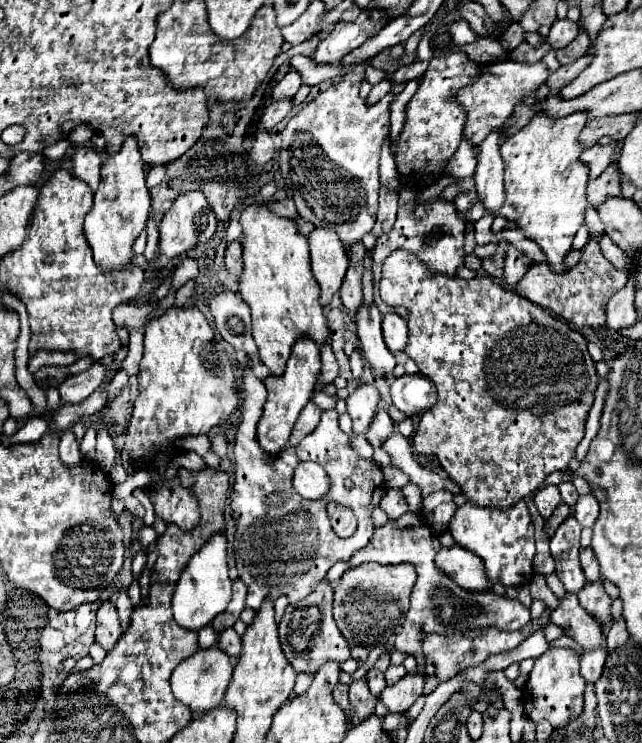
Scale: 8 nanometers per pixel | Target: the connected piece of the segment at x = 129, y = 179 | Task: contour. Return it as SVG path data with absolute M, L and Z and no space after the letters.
M126 136L122 148L114 154L104 154L102 180L94 194L94 206L84 216L84 236L94 252L96 264L106 270L126 268L132 260L132 244L146 228L150 218L150 192L146 186L142 154L138 152L136 136Z

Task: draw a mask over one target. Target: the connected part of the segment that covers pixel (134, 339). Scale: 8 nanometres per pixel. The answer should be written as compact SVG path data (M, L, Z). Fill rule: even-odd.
M140 328L140 330L136 330L136 332L130 334L130 352L128 352L126 360L122 360L122 364L120 364L120 368L118 368L118 370L124 370L128 376L138 374L138 370L140 370L142 334L144 334L144 328Z

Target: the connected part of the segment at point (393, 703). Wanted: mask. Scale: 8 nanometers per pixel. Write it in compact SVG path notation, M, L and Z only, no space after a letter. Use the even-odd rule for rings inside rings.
M406 674L402 680L398 680L398 684L388 686L380 694L380 700L386 704L388 712L406 712L424 692L424 684L426 684L424 674Z

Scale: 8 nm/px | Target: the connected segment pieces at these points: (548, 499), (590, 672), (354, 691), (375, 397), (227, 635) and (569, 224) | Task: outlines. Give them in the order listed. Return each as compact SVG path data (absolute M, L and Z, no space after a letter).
M550 484L550 486L540 488L540 490L534 494L534 502L536 502L536 508L538 508L540 516L542 516L542 518L548 518L562 500L560 500L558 488Z
M596 648L596 650L584 650L580 656L580 674L588 684L596 684L598 676L602 676L602 664L606 664L608 650Z
M354 680L350 684L350 704L352 704L352 720L362 720L374 712L376 698L370 694L366 680Z
M358 386L346 398L348 414L352 416L352 422L354 422L354 426L352 426L354 434L358 434L358 436L366 434L366 428L370 428L370 424L374 420L378 400L380 400L380 394L374 386Z
M226 628L218 634L218 648L224 650L230 656L238 656L240 654L240 636L236 634L234 628Z
M542 110L500 146L504 158L506 202L498 214L510 222L518 222L526 238L538 242L554 272L566 268L564 256L572 250L572 240L584 222L590 168L580 160L586 148L578 142L578 136L588 120L588 112L572 112L562 118L552 118Z

